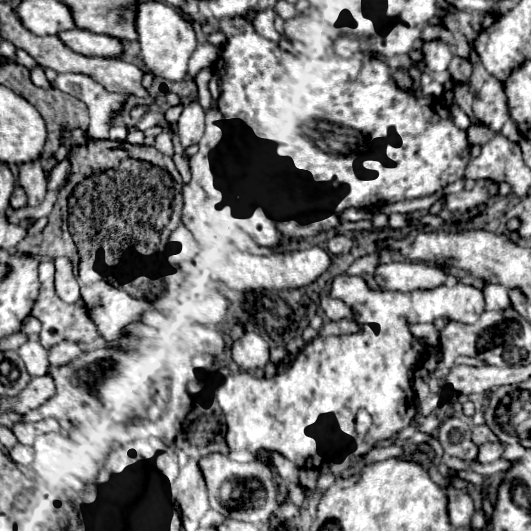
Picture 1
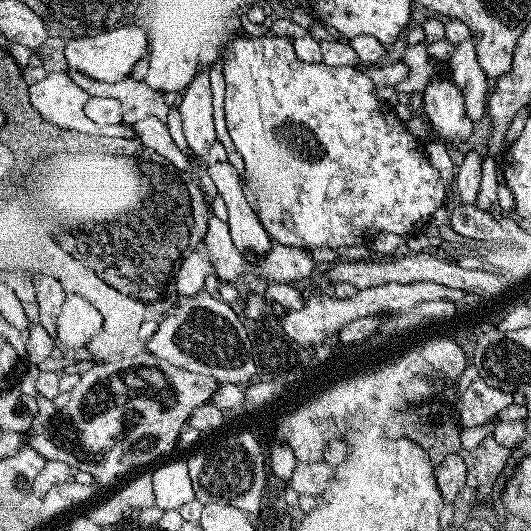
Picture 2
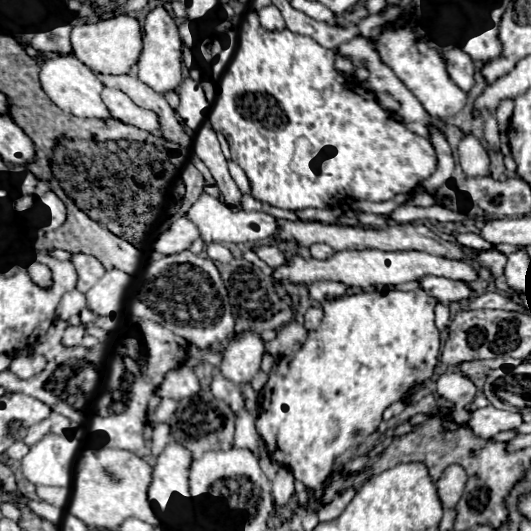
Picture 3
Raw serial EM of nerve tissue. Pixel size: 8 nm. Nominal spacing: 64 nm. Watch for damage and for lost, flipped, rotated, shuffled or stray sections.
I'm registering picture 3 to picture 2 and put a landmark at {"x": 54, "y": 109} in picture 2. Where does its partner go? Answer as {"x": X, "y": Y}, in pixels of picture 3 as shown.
{"x": 68, "y": 95}

